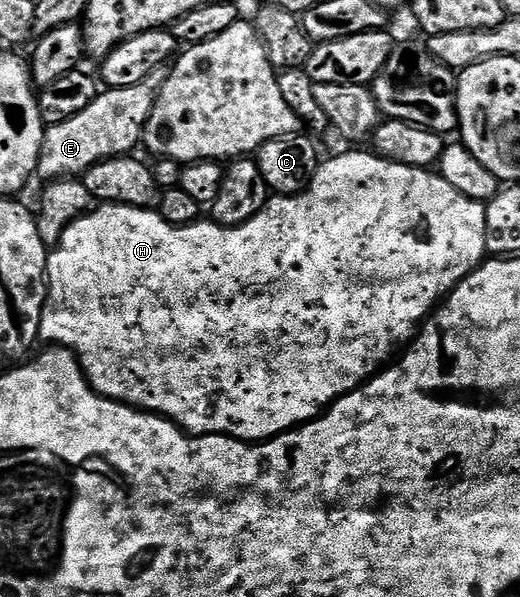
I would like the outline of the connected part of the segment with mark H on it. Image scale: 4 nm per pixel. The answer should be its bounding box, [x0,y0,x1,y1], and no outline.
[38,151,487,443]

